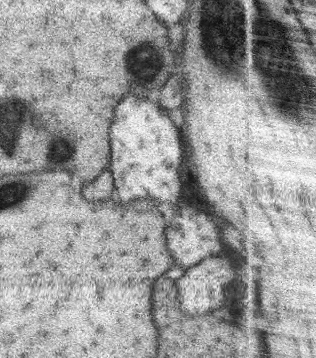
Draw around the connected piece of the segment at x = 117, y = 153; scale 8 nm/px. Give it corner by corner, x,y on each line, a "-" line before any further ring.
126,94
121,99
114,111
114,117
110,125
110,163
114,187
118,189
120,201
130,203
132,199
140,197
152,197
158,201
172,201
176,203
182,193
182,181
180,181
180,165
184,159
184,144
182,143
181,128
178,128
168,110
160,108
160,102
150,101
148,98
136,94

